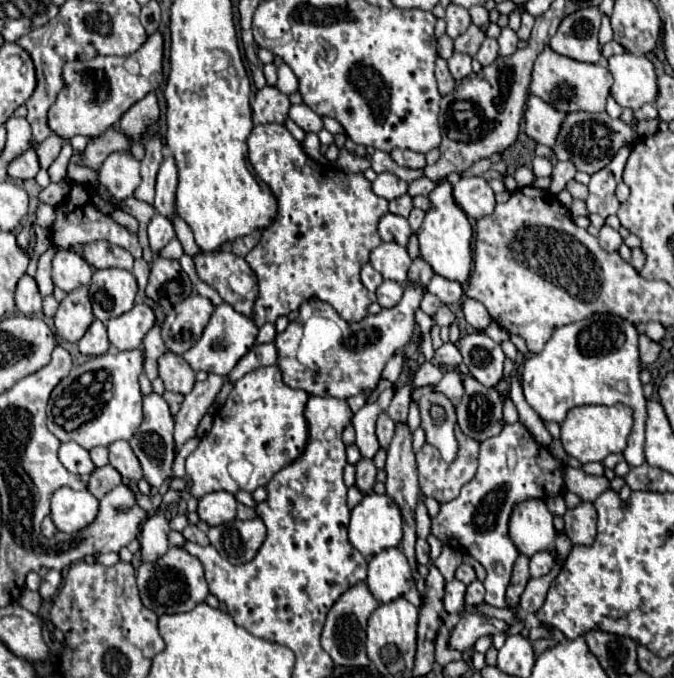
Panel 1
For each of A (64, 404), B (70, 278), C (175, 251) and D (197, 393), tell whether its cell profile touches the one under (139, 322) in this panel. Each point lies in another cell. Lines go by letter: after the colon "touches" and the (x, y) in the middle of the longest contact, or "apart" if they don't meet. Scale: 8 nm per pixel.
A: touches (128, 350)
B: apart
C: apart
D: apart

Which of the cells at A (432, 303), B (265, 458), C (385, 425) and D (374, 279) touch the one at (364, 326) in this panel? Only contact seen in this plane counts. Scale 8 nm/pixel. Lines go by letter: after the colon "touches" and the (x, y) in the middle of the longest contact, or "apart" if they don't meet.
A: touches (421, 299)
B: touches (288, 385)
C: apart
D: apart

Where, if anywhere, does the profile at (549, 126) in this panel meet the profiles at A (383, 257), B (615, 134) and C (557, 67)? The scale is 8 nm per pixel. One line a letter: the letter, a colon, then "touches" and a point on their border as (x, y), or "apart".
A: apart
B: touches (559, 131)
C: touches (548, 103)

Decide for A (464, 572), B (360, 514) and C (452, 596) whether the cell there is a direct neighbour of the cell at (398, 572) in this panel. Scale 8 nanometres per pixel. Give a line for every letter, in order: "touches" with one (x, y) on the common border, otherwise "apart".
A: apart
B: touches (382, 550)
C: apart

